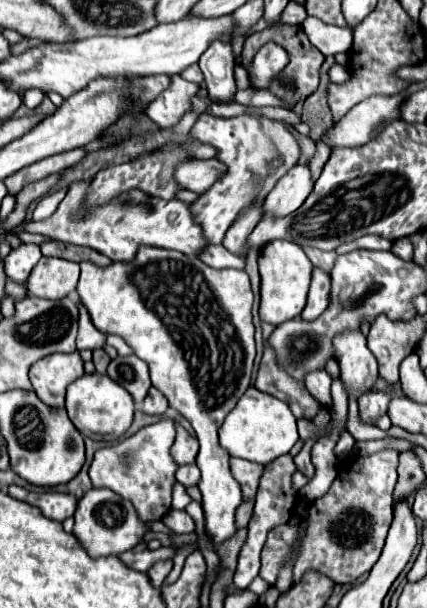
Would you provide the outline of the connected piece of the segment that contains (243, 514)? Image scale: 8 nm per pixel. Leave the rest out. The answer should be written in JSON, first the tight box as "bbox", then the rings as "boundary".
{"bbox":[236,501,254,528],"boundary":[[[245,501],[236,510],[236,526],[246,528],[252,517],[254,501]]]}

